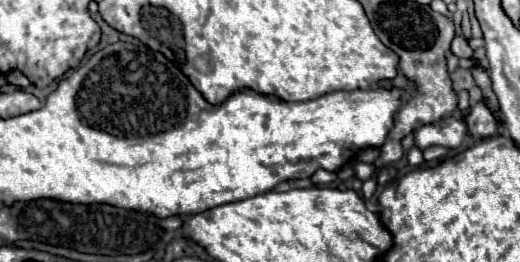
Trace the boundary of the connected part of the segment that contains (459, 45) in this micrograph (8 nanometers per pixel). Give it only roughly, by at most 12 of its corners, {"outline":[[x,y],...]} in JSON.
{"outline":[[454,36],[452,54],[458,58],[474,56],[464,36]]}

